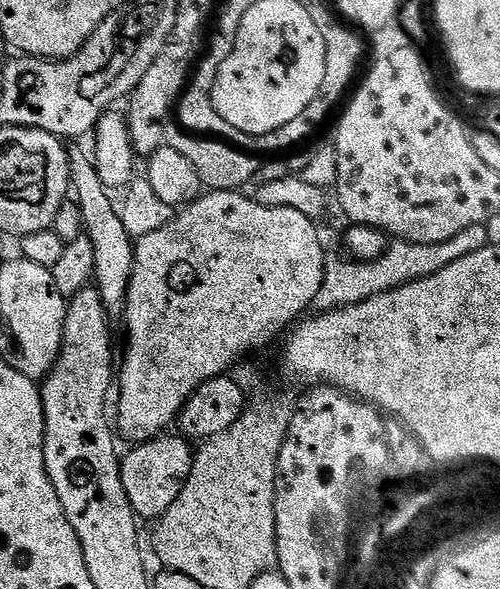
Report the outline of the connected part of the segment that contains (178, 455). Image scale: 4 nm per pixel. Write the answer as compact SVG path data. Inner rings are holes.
M161 435L153 437L150 441L137 444L127 454L123 454L120 463L122 487L126 487L126 499L130 499L132 510L137 518L144 517L149 523L155 522L167 509L184 486L184 480L192 470L194 449L183 436L168 437Z

